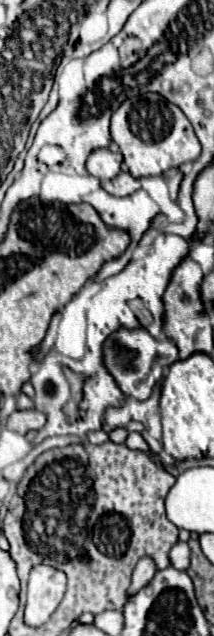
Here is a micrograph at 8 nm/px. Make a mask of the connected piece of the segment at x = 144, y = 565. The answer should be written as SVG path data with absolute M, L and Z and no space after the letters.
M148 557L140 559L138 565L136 565L136 569L134 569L134 573L132 573L132 583L130 583L126 595L128 597L136 595L142 587L146 587L146 583L150 583L150 579L154 577L154 573L156 573L156 567L154 567L152 559L148 559Z

